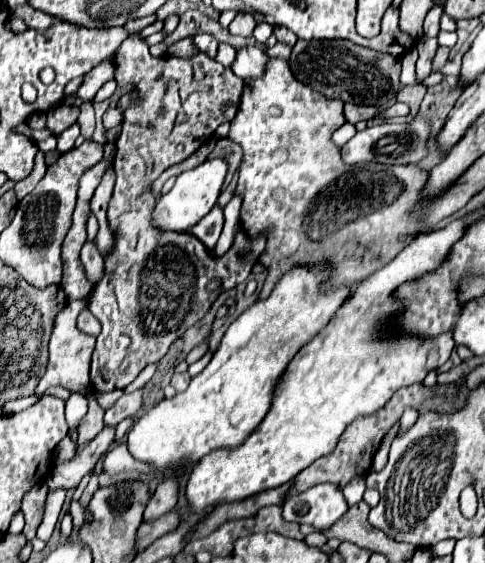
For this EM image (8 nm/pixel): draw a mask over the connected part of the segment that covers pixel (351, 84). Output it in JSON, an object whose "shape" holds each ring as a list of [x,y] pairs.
{"shape":[[[297,40],[289,66],[299,82],[311,86],[329,100],[383,106],[393,100],[399,90],[401,58],[359,46],[351,40]]]}

